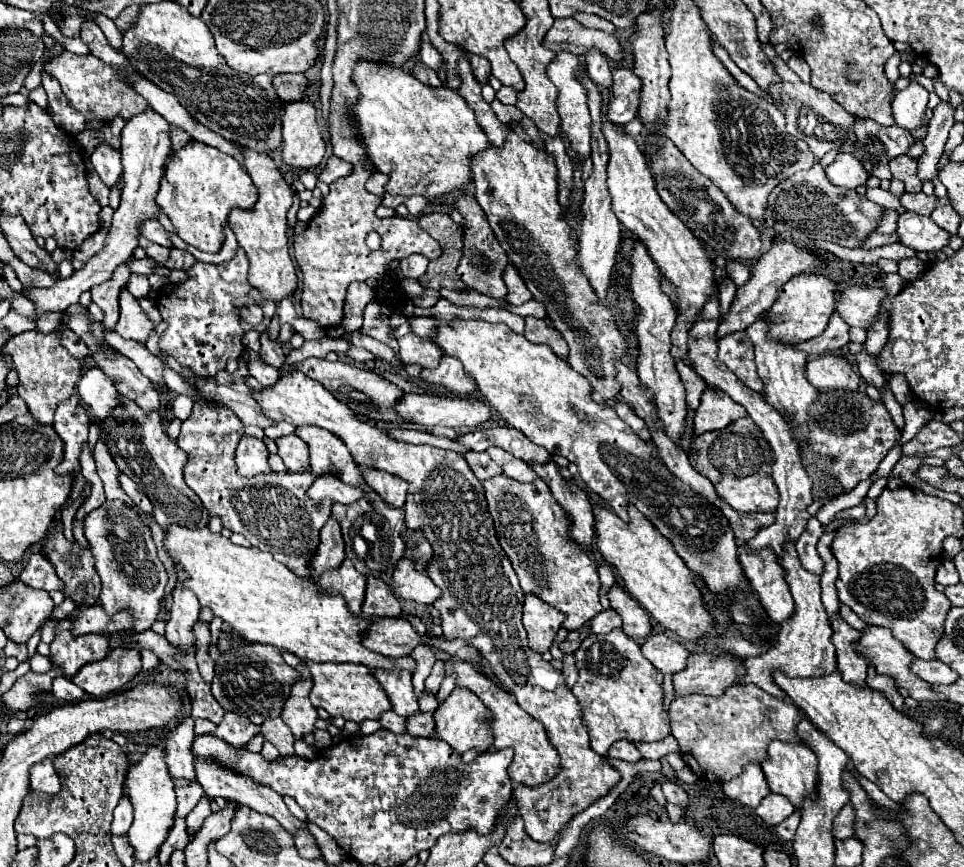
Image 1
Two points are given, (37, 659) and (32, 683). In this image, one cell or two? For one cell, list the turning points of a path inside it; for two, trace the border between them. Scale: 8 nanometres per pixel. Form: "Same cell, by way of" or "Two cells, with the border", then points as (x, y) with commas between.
Two cells, with the border (31, 671), (38, 674), (43, 674), (49, 672), (54, 666)

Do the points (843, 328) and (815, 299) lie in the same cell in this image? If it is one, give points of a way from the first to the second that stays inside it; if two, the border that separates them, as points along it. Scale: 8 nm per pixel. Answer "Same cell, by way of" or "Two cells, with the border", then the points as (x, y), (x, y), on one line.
Two cells, with the border (794, 346), (821, 335), (827, 328), (831, 315), (835, 312)

